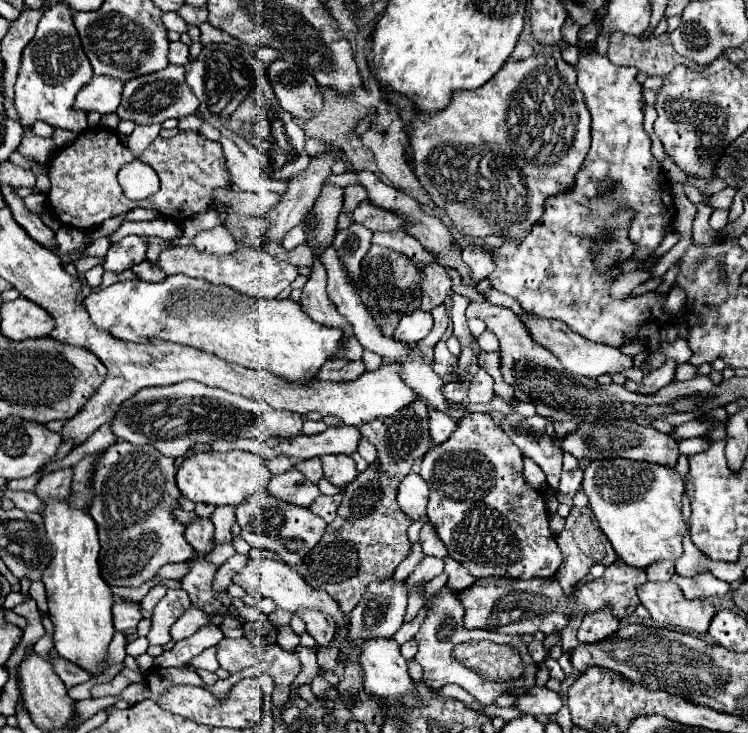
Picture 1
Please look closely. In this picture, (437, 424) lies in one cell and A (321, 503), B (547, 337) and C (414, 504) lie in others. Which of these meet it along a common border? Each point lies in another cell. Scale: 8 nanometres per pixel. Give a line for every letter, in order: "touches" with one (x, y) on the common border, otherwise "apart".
A: apart
B: apart
C: apart

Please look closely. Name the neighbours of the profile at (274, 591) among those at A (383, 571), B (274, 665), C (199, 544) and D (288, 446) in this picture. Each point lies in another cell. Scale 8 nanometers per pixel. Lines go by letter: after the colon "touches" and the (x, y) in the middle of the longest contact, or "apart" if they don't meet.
A: touches (322, 591)
B: apart
C: apart
D: apart

